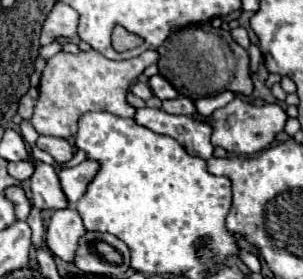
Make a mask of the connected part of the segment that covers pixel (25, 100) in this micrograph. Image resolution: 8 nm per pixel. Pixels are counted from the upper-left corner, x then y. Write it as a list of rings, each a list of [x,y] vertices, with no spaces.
[[[24,95],[24,97],[20,99],[18,115],[20,115],[24,121],[28,121],[28,119],[32,117],[32,111],[34,111],[34,99],[32,99],[30,95]]]

